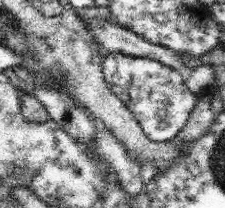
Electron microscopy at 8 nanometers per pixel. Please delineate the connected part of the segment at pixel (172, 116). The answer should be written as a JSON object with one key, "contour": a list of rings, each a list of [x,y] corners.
{"contour":[[[106,52],[102,67],[110,91],[132,112],[150,140],[172,140],[183,130],[199,98],[188,89],[177,69],[162,65],[158,60],[129,56],[122,52]]]}

